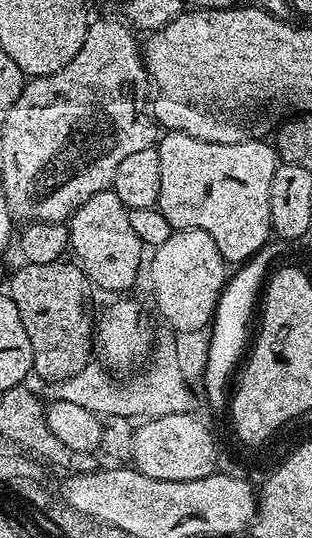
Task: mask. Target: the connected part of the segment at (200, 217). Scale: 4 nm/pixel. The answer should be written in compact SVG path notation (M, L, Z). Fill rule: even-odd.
M165 132L158 141L158 159L160 160L160 194L158 195L158 208L166 219L170 219L173 230L197 229L206 231L214 243L218 243L218 251L223 255L225 262L243 263L249 261L257 251L267 245L273 236L272 220L270 219L270 179L274 179L274 171L278 164L278 154L275 144L264 142L264 139L253 139L250 141L239 141L238 143L210 143L202 139L194 139L185 133Z

